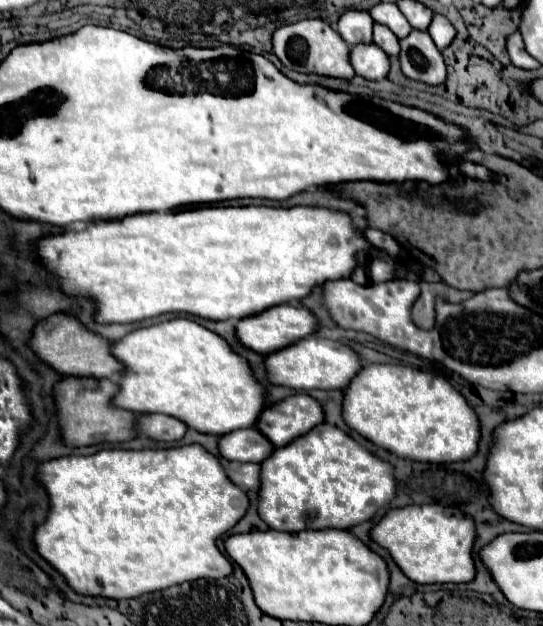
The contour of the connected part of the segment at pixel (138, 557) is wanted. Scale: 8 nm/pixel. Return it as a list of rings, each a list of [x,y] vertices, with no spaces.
[[[201,444],[161,450],[113,448],[91,456],[63,456],[41,464],[39,480],[49,492],[51,514],[35,530],[37,550],[81,594],[101,594],[115,600],[139,598],[173,584],[233,574],[233,564],[217,548],[217,538],[245,516],[249,498],[229,480],[219,458]]]

